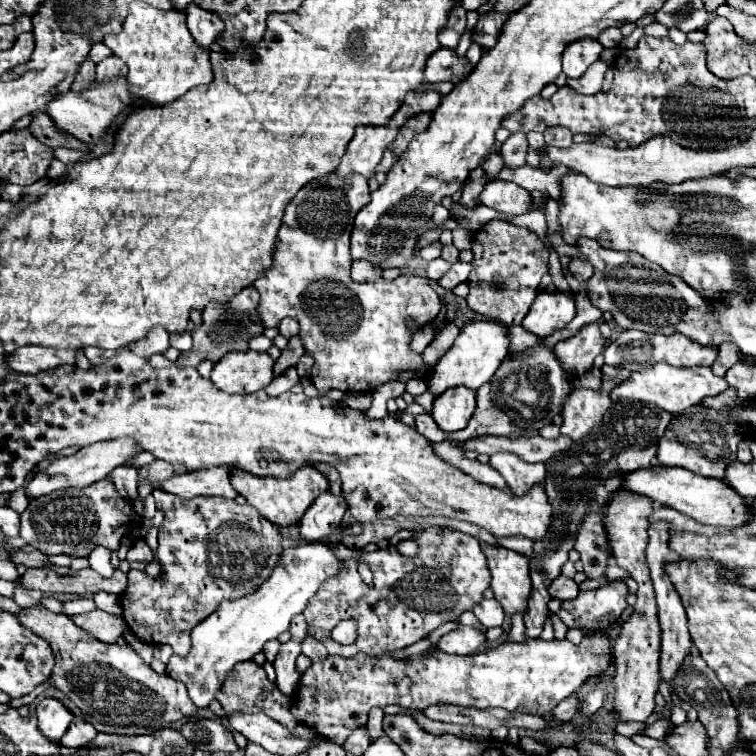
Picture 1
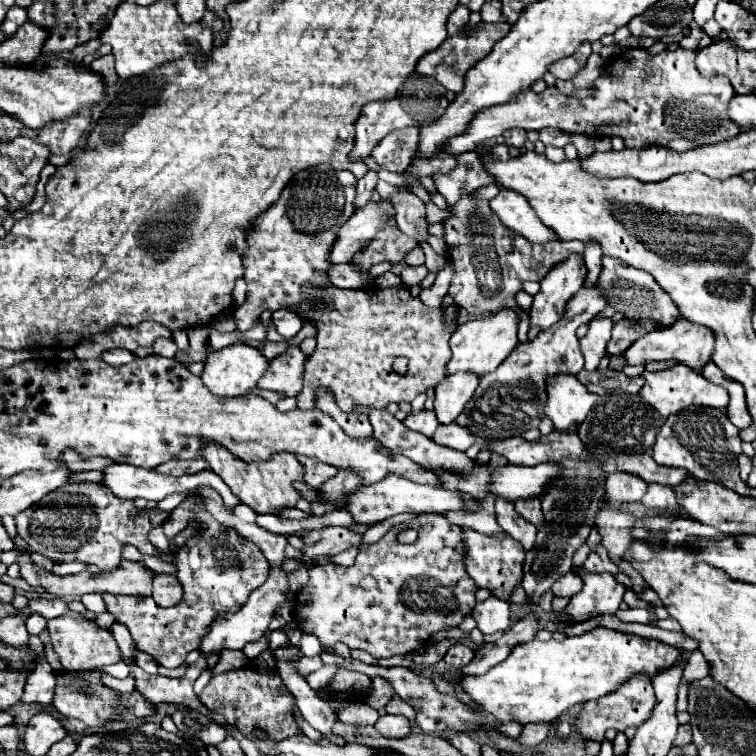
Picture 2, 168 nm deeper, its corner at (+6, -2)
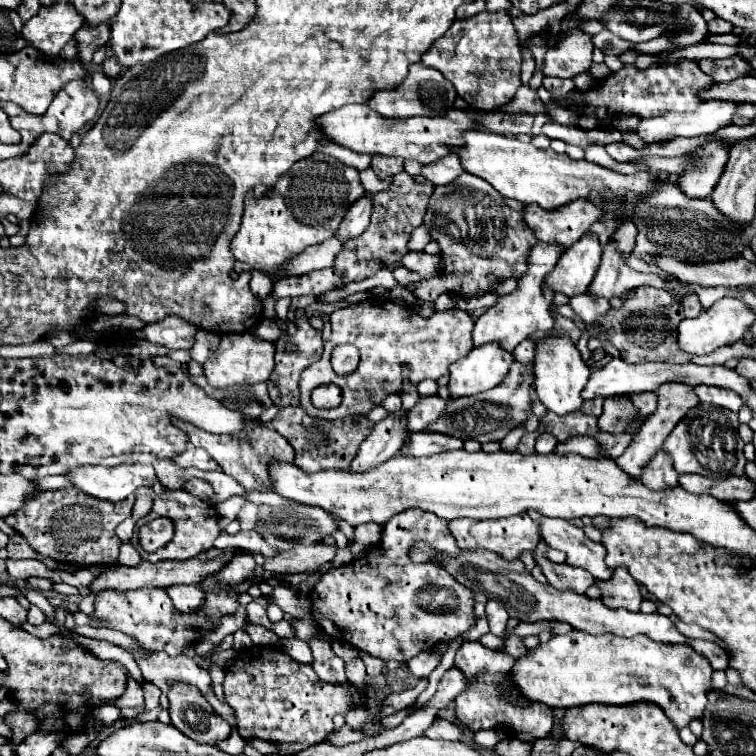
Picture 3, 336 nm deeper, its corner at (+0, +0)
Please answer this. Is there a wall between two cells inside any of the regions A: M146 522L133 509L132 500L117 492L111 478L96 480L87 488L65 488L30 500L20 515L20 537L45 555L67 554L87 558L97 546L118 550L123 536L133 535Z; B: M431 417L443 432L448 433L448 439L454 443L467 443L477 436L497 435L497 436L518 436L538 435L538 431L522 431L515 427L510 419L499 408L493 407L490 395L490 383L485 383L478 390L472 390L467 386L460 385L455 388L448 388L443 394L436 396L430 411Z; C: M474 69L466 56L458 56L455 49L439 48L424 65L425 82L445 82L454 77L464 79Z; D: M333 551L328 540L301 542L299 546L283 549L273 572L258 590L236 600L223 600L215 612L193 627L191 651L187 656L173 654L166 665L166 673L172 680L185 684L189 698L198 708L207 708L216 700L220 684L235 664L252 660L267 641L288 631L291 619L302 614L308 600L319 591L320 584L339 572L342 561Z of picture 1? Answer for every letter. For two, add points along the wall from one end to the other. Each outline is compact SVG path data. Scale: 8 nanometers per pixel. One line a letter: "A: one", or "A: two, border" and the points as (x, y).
A: one
B: two, border (476, 390), (474, 411), (468, 421), (462, 428), (448, 433)
C: one
D: one

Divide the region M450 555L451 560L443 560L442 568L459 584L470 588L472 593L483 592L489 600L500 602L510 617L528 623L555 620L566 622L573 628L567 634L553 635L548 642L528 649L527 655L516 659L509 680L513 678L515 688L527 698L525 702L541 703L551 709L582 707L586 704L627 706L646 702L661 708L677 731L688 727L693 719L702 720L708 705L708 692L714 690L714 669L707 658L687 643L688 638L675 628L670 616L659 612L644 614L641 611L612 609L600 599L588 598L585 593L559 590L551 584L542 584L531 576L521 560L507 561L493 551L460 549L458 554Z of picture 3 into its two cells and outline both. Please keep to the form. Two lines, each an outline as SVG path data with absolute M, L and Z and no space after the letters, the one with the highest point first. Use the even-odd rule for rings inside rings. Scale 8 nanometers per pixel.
M460 549L458 554L450 554L451 560L443 560L442 568L450 573L459 584L470 588L472 593L483 592L489 600L496 600L505 607L508 615L520 622L540 622L551 620L566 622L575 631L587 634L612 634L624 638L645 635L651 640L664 644L685 644L687 637L683 636L670 616L659 612L644 614L643 612L628 612L626 609L612 609L600 599L588 598L585 593L559 590L551 584L542 584L531 576L521 560L507 561L493 551L485 549Z
M575 629L550 639L516 659L509 674L515 688L527 698L525 702L541 703L551 709L646 702L661 708L677 731L688 727L693 719L702 720L708 692L714 690L714 669L689 643L664 644L645 635L624 638L612 634L591 635Z

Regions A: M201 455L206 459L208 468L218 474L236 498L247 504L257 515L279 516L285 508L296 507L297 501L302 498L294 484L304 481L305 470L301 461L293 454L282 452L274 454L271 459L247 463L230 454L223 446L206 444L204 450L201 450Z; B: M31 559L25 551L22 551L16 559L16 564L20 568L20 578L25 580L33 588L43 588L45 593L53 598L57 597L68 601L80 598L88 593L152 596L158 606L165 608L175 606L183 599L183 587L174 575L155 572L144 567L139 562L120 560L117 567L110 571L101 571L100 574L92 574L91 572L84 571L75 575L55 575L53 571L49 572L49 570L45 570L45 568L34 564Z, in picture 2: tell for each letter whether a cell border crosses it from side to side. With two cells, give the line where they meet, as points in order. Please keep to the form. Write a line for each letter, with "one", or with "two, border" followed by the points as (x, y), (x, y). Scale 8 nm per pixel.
A: one
B: two, border (146, 567), (145, 569), (151, 577), (152, 595)

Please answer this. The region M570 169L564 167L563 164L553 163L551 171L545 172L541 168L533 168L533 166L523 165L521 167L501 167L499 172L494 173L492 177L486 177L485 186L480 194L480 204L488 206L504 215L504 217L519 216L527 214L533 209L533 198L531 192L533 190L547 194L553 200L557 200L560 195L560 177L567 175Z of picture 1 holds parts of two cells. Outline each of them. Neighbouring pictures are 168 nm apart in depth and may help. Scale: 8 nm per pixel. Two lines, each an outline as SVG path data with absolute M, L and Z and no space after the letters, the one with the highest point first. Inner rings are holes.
M553 163L550 172L529 165L515 168L504 166L492 177L486 177L486 183L493 181L511 182L528 190L529 193L536 190L547 194L553 200L557 200L560 195L560 177L567 175L569 171L570 169L560 163Z
M503 181L485 183L480 194L480 204L509 219L534 210L533 198L528 190L515 183Z

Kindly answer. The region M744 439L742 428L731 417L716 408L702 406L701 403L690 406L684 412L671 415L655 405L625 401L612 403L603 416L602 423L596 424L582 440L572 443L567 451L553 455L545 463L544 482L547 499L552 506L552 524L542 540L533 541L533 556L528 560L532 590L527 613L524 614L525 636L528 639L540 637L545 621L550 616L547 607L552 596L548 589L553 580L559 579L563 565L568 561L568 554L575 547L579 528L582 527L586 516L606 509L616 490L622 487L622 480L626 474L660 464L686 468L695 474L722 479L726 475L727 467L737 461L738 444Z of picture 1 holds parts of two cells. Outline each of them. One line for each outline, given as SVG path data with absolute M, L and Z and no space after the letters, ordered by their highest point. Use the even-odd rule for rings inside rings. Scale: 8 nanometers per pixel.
M614 402L603 416L602 423L596 424L582 440L572 443L567 451L553 455L545 463L544 487L552 506L552 524L542 540L533 541L533 556L528 560L532 583L527 613L524 614L525 636L528 639L539 638L543 631L545 621L550 616L547 607L552 596L548 589L553 580L559 579L586 516L606 509L616 490L622 487L626 474L659 464L659 439L665 435L671 420L671 413L655 405Z
M699 403L672 415L665 435L659 439L657 460L663 466L686 468L695 474L722 479L727 467L737 461L738 444L744 439L742 428L731 417Z

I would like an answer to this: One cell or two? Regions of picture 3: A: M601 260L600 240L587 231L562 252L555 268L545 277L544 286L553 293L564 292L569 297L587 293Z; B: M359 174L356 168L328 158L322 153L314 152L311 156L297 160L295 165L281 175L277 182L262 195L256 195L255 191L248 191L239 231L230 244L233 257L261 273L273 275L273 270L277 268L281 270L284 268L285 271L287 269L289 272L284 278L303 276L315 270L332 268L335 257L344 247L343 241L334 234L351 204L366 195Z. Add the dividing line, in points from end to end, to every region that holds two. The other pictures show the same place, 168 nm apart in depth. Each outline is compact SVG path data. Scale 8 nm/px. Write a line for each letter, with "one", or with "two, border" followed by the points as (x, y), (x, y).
A: one
B: two, border (333, 235), (305, 247), (284, 267)

